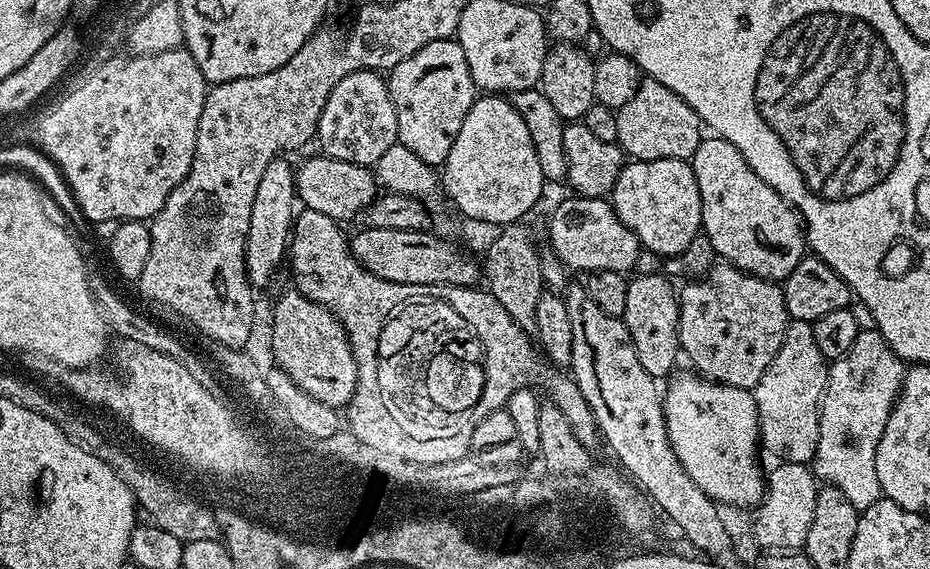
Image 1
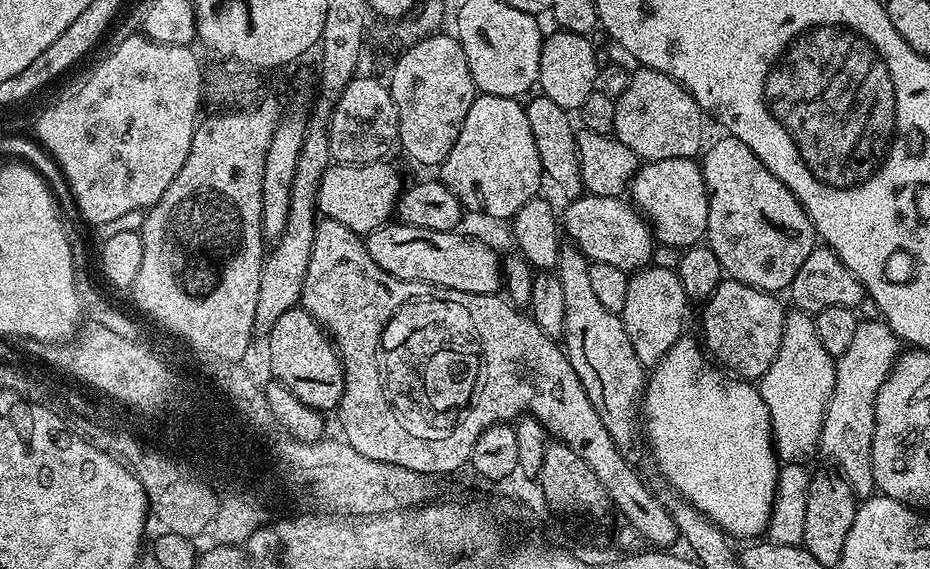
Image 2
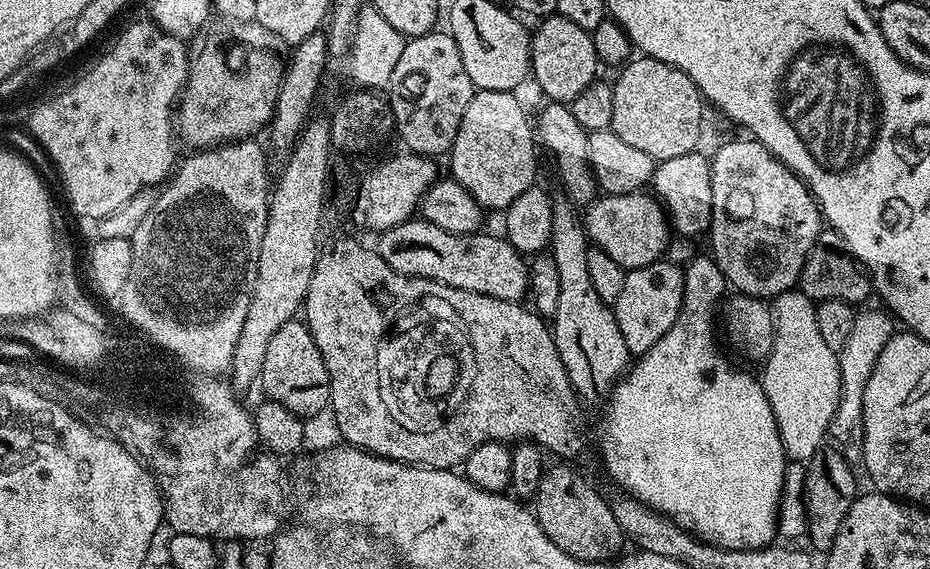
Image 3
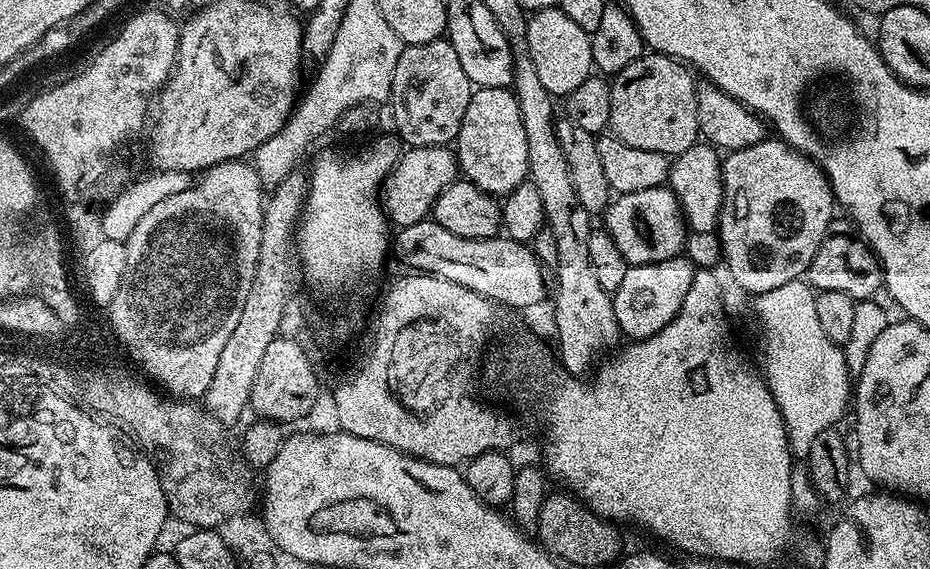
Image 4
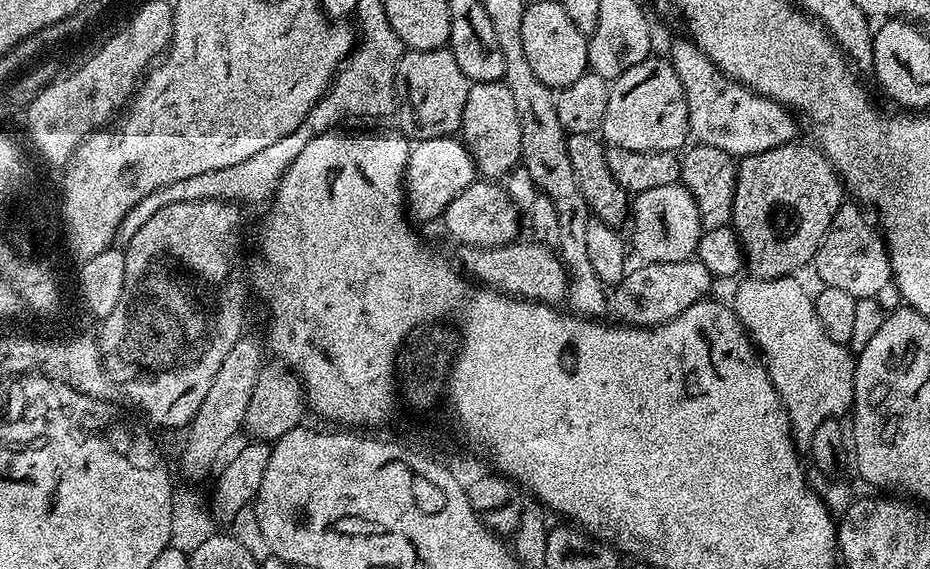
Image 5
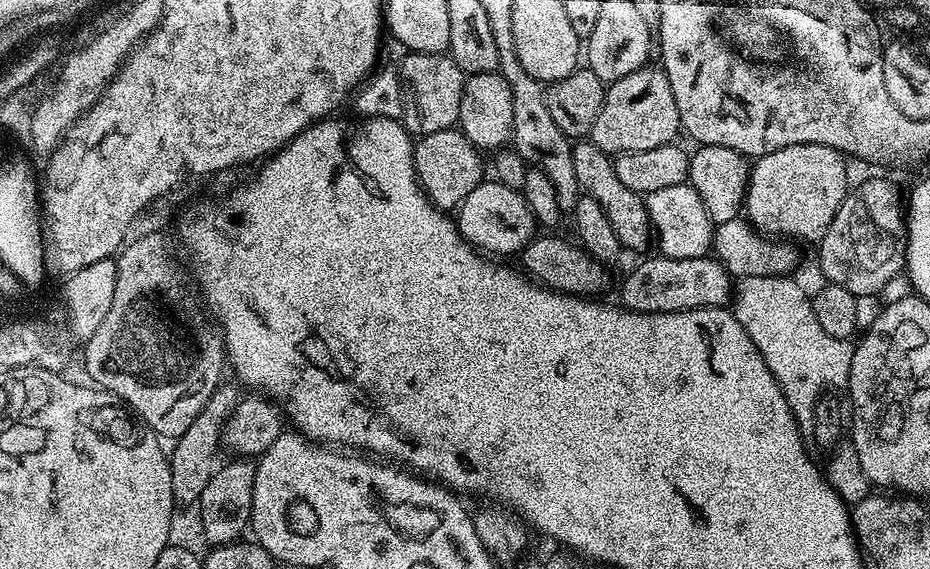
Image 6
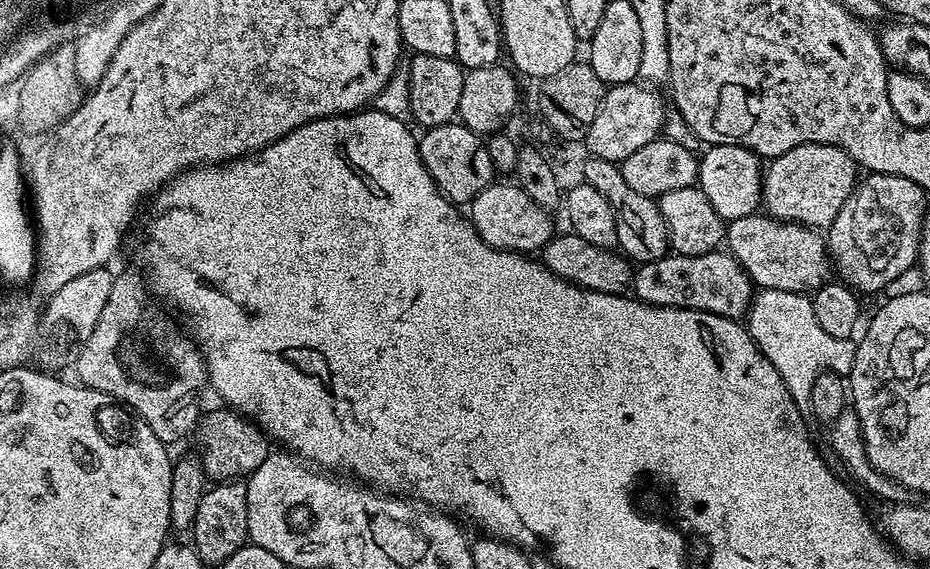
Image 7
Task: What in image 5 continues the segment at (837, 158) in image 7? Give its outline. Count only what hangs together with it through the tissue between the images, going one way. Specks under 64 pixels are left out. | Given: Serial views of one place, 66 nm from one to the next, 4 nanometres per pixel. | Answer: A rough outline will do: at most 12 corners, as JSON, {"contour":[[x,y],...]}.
{"contour":[[789,142],[736,170],[731,227],[757,280],[811,265],[846,189]]}

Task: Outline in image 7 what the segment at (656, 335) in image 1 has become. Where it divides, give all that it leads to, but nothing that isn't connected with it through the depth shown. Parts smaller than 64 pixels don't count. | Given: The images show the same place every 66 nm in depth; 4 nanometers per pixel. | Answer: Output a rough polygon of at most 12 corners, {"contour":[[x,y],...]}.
{"contour":[[732,253],[635,269],[635,299],[743,321],[754,285]]}

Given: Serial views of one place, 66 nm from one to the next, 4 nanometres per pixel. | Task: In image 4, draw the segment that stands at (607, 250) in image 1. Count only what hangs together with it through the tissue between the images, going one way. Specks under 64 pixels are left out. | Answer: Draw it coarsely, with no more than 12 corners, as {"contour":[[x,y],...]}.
{"contour":[[671,188],[617,195],[603,227],[628,265],[684,252]]}

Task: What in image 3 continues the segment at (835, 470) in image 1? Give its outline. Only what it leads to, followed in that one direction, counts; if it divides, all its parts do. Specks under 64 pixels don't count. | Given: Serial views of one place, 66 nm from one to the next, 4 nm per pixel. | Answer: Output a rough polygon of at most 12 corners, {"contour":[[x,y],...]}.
{"contour":[[860,310],[840,357],[830,440],[864,450],[862,396],[894,334],[887,311]]}

